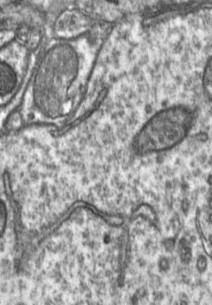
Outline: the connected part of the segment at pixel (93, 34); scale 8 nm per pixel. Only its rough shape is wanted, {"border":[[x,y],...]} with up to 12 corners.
{"border":[[111,26],[53,35],[18,109],[23,126],[74,115]]}

